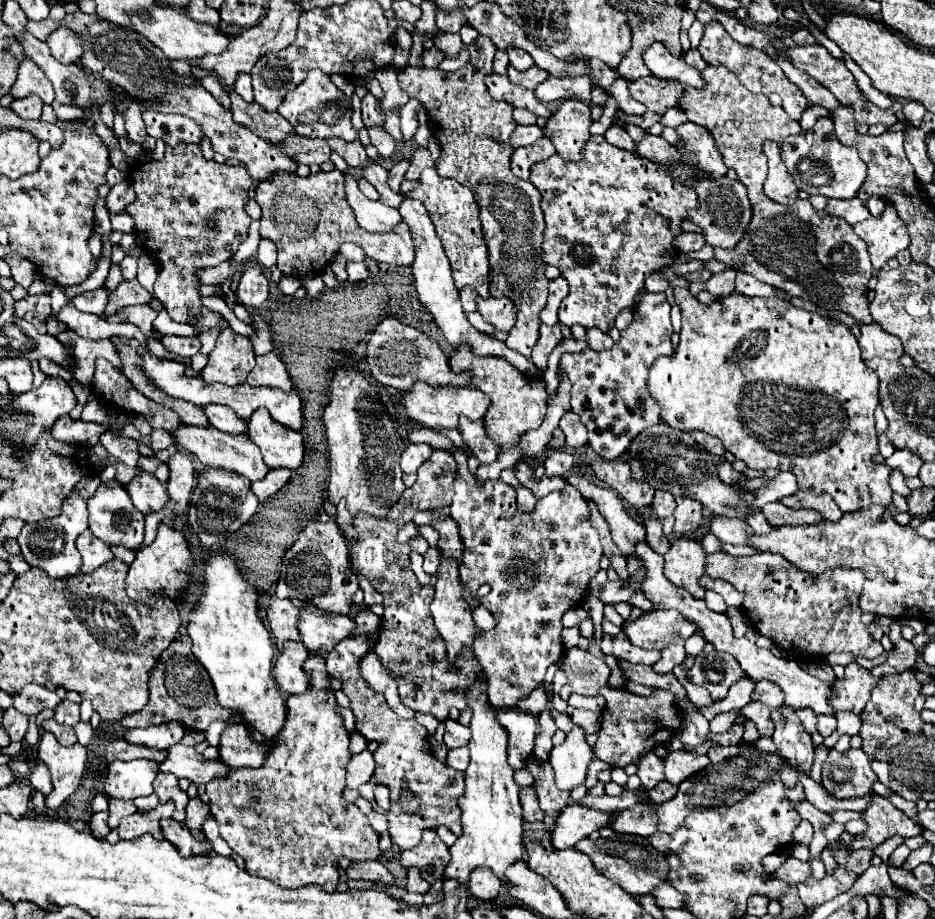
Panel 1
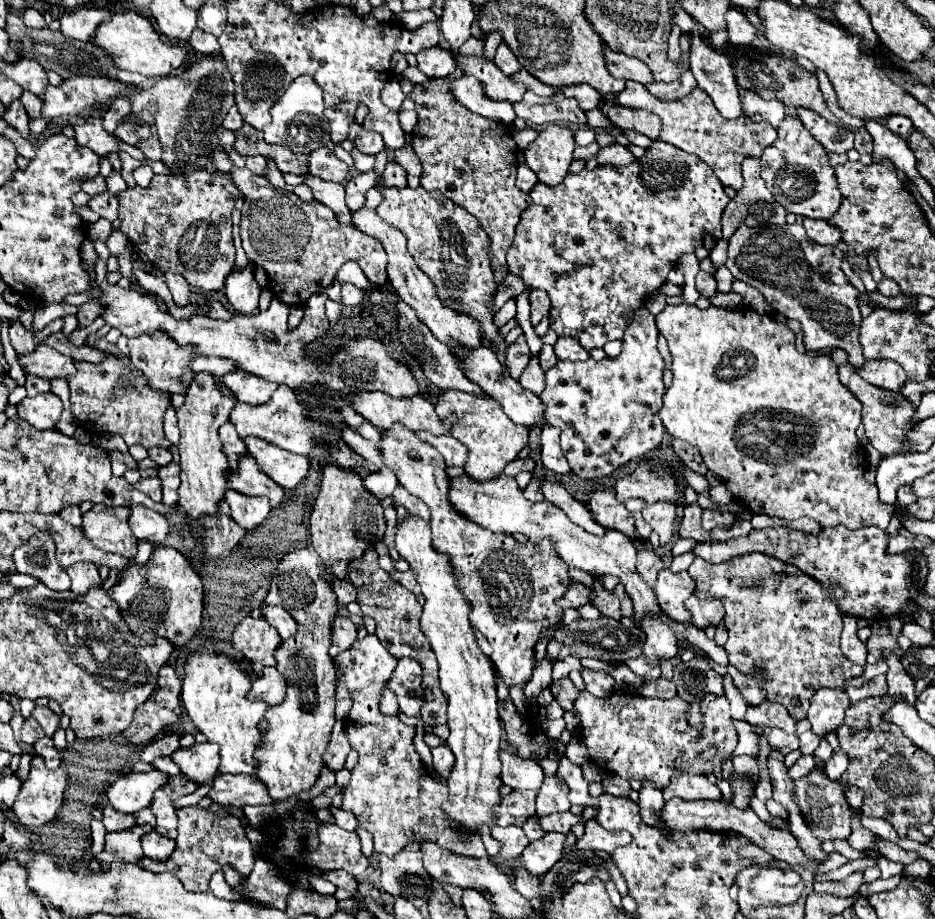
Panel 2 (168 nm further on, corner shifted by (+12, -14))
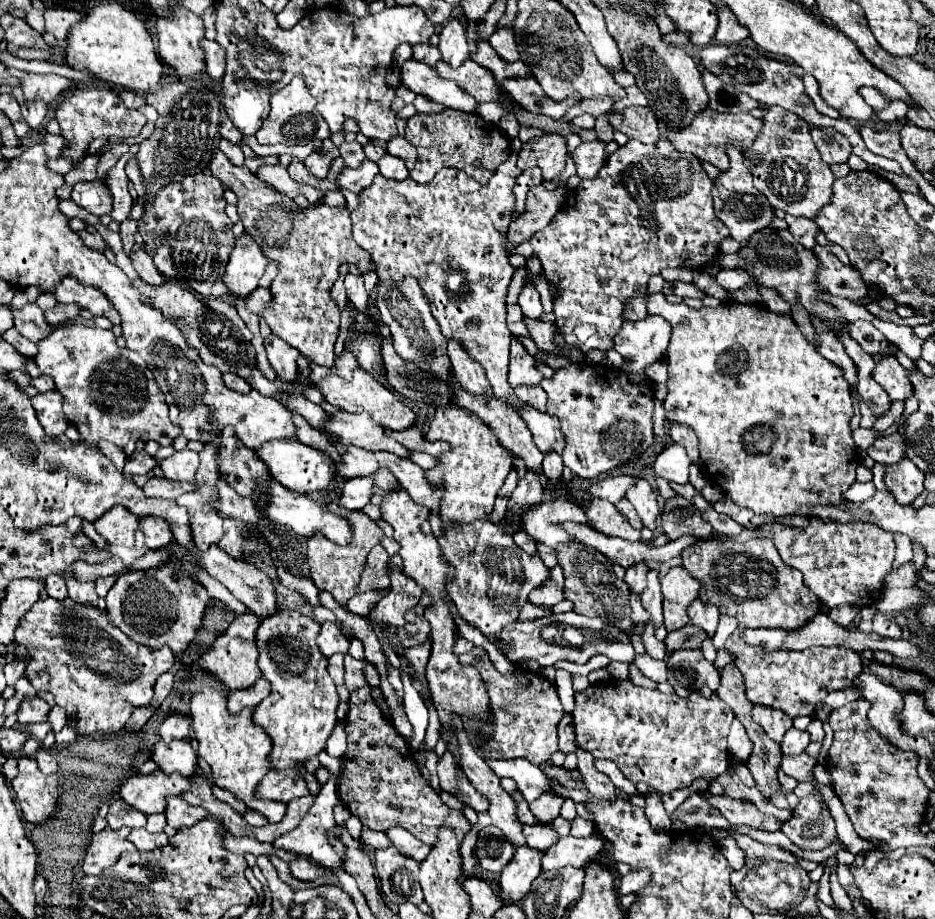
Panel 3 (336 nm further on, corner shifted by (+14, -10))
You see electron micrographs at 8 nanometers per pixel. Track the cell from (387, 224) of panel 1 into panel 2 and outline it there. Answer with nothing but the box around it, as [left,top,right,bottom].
[304,176,352,224]

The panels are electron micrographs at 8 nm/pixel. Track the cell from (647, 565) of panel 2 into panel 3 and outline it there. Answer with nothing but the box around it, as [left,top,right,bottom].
[624,562,650,592]

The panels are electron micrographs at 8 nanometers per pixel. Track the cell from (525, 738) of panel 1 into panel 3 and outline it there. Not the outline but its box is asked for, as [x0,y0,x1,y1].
[486,758,554,802]

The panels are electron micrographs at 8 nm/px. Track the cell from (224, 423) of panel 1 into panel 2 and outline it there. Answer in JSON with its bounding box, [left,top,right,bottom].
[218,422,248,468]

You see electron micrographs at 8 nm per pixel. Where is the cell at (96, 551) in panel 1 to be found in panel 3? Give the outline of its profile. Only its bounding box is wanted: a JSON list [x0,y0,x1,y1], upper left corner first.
[66,574,98,604]

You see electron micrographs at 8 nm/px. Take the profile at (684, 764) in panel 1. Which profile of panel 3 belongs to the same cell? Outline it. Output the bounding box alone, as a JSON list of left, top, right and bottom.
[700,790,782,832]

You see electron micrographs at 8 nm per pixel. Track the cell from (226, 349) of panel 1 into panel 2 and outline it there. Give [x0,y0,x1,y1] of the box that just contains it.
[178,372,236,518]

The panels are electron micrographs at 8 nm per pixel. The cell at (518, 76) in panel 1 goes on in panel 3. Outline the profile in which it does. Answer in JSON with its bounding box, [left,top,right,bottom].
[434,60,504,102]

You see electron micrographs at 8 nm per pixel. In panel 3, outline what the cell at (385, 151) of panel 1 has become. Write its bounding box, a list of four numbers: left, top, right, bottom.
[340,140,364,168]

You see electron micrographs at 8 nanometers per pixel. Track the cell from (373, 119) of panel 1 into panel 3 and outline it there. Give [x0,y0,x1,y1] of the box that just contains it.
[364,142,384,162]

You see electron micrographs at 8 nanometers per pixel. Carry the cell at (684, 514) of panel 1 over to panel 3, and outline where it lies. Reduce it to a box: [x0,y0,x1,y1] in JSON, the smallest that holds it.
[626,480,662,532]

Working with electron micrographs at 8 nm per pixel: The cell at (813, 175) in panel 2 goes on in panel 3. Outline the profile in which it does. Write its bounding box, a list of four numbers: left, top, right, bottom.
[744,106,834,218]

